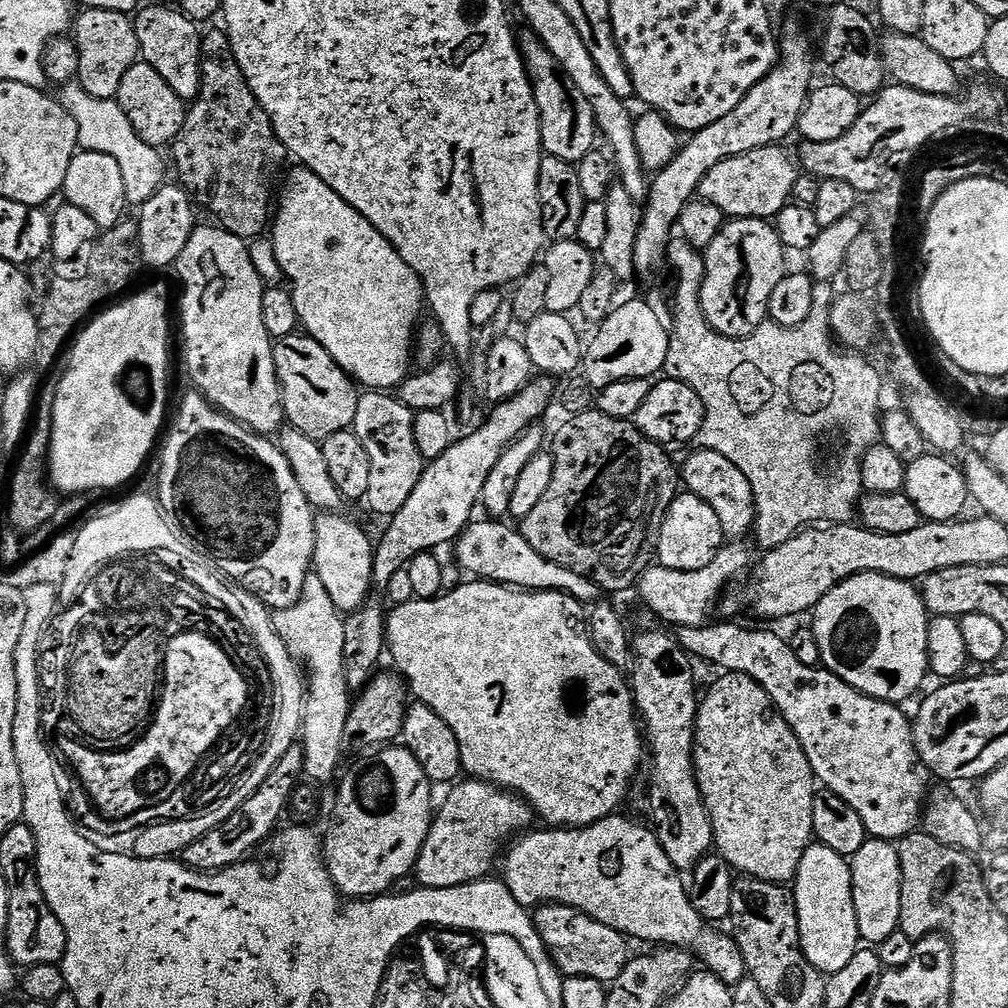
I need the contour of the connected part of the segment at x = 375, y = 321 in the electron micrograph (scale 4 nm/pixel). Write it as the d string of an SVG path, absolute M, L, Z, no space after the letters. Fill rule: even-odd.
M303 166L297 167L297 169L297 172L288 180L288 189L285 190L284 197L281 200L279 197L278 207L274 212L276 225L271 225L270 239L277 255L278 266L284 271L285 281L290 285L294 306L298 310L298 318L303 331L313 340L317 340L328 351L330 358L334 358L336 365L347 376L352 377L357 385L365 384L363 387L368 390L399 389L410 375L408 363L411 365L414 360L414 337L417 335L418 325L422 320L420 311L425 311L426 308L424 283L418 278L418 274L414 274L414 270L410 270L410 266L406 266L404 259L396 253L395 246L366 217L358 214L358 210L354 210L354 206L350 206L337 192L330 190L330 186L326 186L326 182L322 182L322 178L315 176L310 169Z

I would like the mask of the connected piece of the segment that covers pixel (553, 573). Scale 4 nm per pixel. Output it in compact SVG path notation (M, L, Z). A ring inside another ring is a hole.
M496 518L483 519L469 524L454 544L455 563L469 577L511 586L517 590L563 592L580 606L592 606L601 599L602 590L593 580L582 574L574 574L574 570L566 570L566 566L558 566L558 562L550 562L550 558L542 558L542 554L538 554L538 550L534 550L534 546L530 546L530 542L526 542L524 535L513 525L511 528L504 524L508 522Z

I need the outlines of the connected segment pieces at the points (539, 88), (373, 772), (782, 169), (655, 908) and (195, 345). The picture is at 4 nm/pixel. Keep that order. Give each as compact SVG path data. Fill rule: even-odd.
M531 30L524 32L523 35L519 35L518 47L520 49L520 55L524 60L524 67L528 72L529 80L532 82L535 102L539 110L541 149L547 155L561 158L562 161L570 161L577 164L586 154L595 149L597 145L595 144L596 140L598 142L598 129L593 108L590 106L588 99L578 90L578 86L575 86L574 82L557 66L557 60L546 50L539 38Z
M385 746L371 754L353 759L344 777L341 775L340 789L336 792L336 805L332 808L332 821L328 833L322 836L324 865L332 879L332 885L344 898L375 898L387 893L395 880L411 873L416 867L422 846L432 829L434 785L422 770L418 758L403 746Z
M780 144L750 150L718 163L702 178L699 199L718 206L725 217L741 220L771 221L792 200L792 191L802 175L795 155L787 152Z
M610 815L605 820L589 824L586 828L529 831L521 835L515 841L517 844L512 849L507 849L508 857L507 852L503 857L504 885L523 908L535 910L541 904L565 904L577 908L579 912L602 922L602 926L618 930L625 938L631 938L633 941L645 940L648 946L683 948L685 952L692 953L699 963L701 960L704 963L701 965L716 975L723 984L741 984L746 979L748 967L735 939L727 931L715 932L712 929L715 927L702 919L698 910L694 910L685 877L677 872L670 858L666 858L666 850L662 850L655 831L647 823L635 824L634 821L620 815Z
M198 226L193 230L190 234L190 242L186 242L186 250L182 250L182 254L174 265L174 272L180 275L180 280L184 283L184 297L180 300L180 324L184 327L184 360L188 363L188 376L192 379L191 387L208 399L215 408L219 408L220 411L240 424L245 424L251 432L259 432L261 436L271 437L285 427L286 417L284 415L284 399L280 396L280 380L276 376L274 341L272 335L266 330L266 322L262 322L262 298L265 284L258 276L251 261L249 245L241 237L226 231L223 226L215 227Z

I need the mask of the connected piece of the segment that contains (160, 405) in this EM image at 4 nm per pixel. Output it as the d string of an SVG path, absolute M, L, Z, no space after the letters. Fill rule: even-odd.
M140 292L125 304L115 304L105 307L75 337L69 372L59 377L48 475L61 494L93 494L134 479L164 424L168 304L156 292Z

